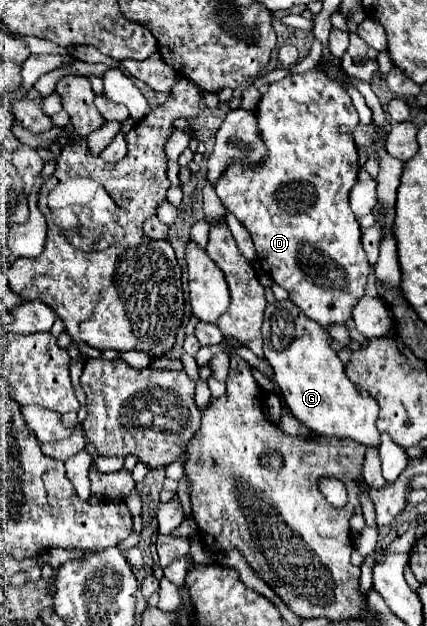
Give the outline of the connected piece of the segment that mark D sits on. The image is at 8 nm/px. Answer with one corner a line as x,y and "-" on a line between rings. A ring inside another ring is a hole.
314,68
304,74
290,74
284,80
270,84
268,92
256,106
256,118
268,156
252,166
232,162
220,176
216,194
246,226
262,268
276,284
288,290
290,300
324,328
344,326
352,318
354,306
364,296
370,274
370,264
360,242
360,226
348,204
348,192
356,182
356,172
360,170
358,150
352,138
352,130
358,126
358,112
352,106
348,92
-
340,126
346,126
350,132
340,134

